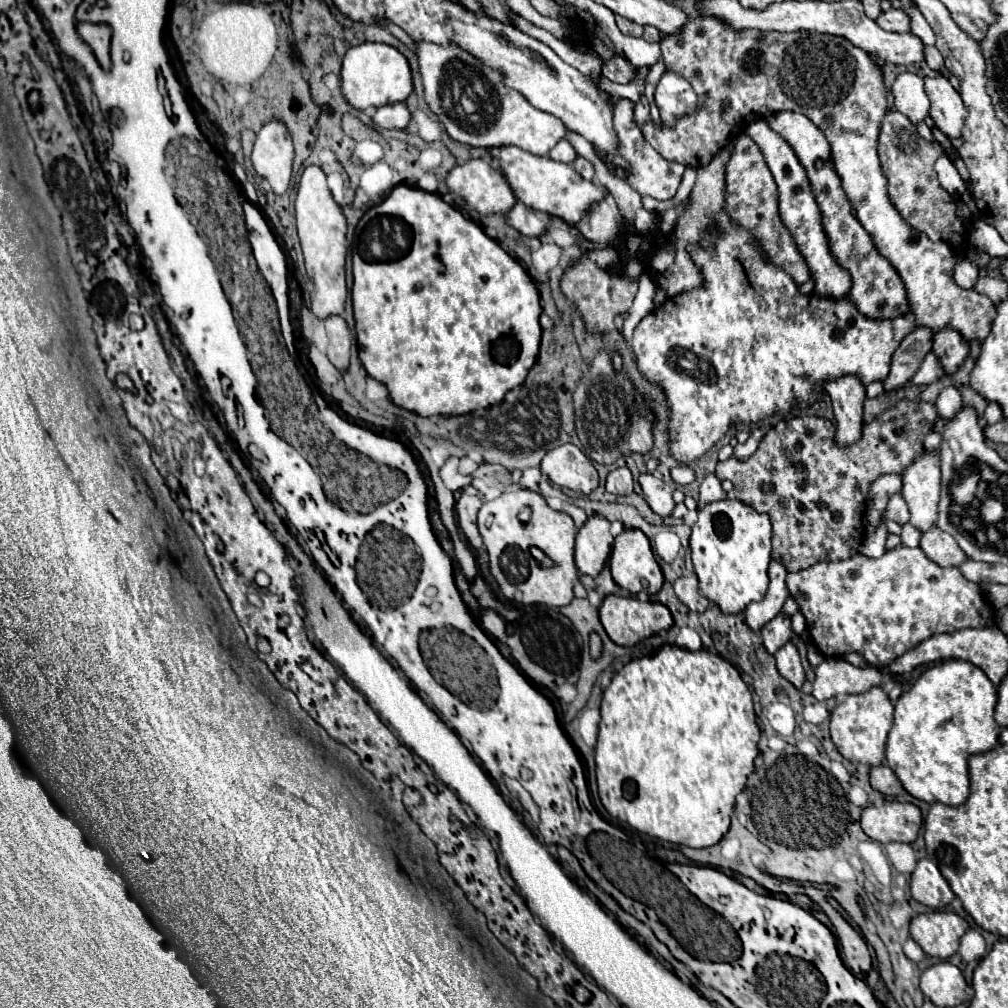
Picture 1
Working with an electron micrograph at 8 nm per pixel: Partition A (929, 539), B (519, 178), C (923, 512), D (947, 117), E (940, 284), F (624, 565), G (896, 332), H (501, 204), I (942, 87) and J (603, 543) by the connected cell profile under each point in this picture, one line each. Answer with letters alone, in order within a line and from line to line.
A
B
C
D I
E
F
G
H
J

